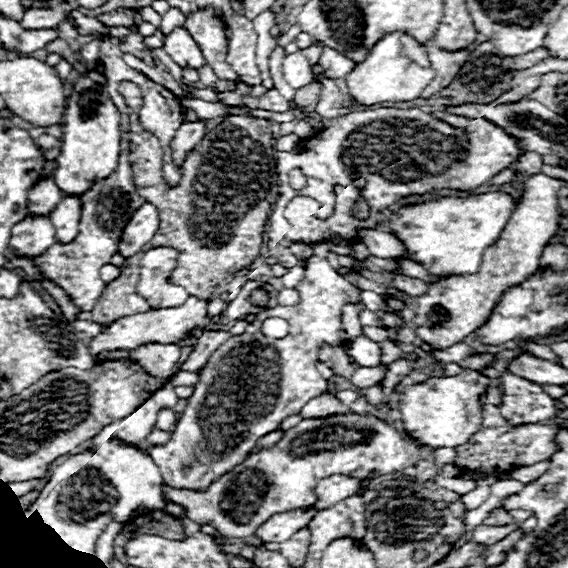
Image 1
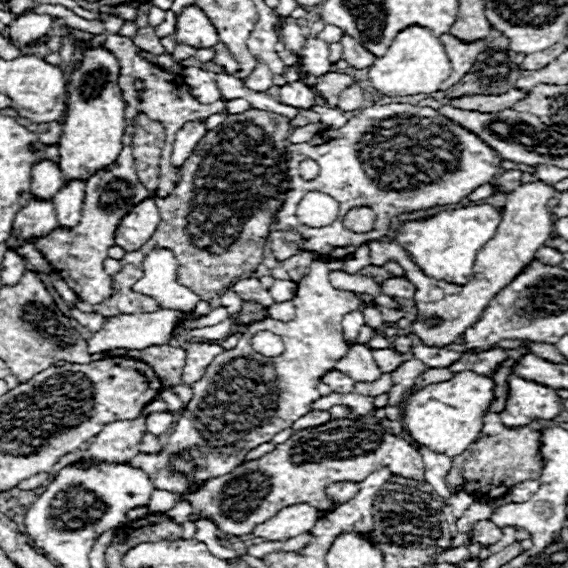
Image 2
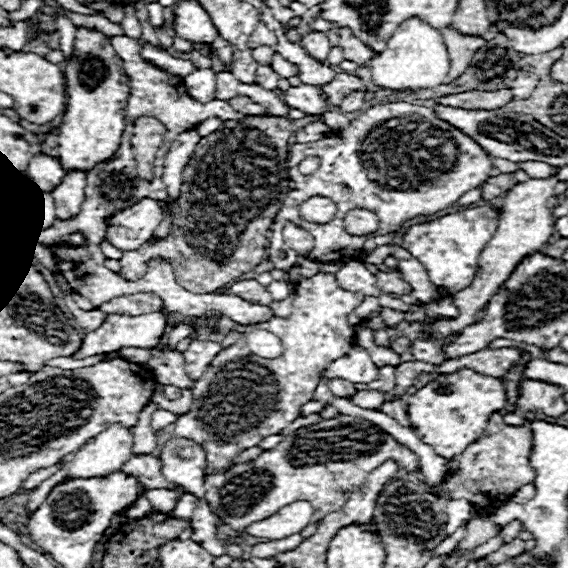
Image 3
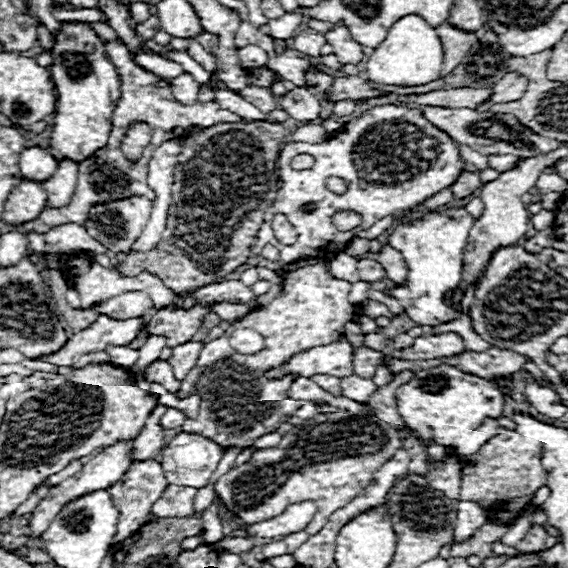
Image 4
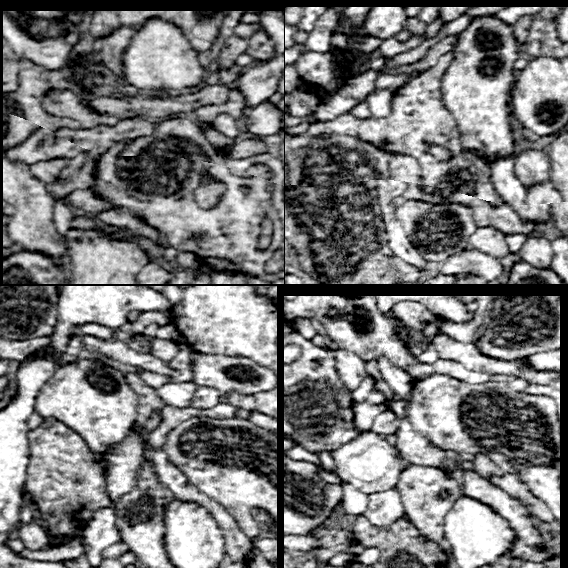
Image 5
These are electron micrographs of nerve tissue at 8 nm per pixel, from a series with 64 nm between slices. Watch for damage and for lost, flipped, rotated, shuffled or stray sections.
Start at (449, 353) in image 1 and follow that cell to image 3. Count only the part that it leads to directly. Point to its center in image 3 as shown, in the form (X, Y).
(425, 350)

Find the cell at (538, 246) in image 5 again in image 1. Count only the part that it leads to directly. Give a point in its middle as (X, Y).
(9, 282)

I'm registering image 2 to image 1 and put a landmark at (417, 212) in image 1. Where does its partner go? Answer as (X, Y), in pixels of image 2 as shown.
(412, 220)

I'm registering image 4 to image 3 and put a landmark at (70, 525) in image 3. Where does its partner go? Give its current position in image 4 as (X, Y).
(78, 536)

